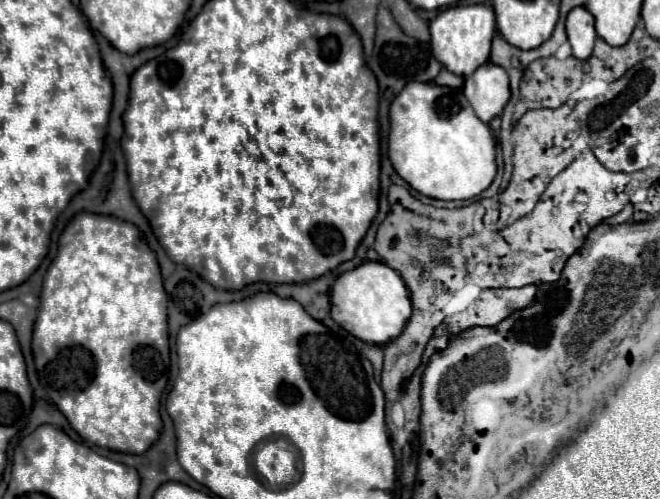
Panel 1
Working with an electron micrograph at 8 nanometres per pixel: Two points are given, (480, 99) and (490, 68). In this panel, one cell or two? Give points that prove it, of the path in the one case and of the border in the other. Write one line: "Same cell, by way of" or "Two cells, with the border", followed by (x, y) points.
Same cell, by way of (483, 84)

